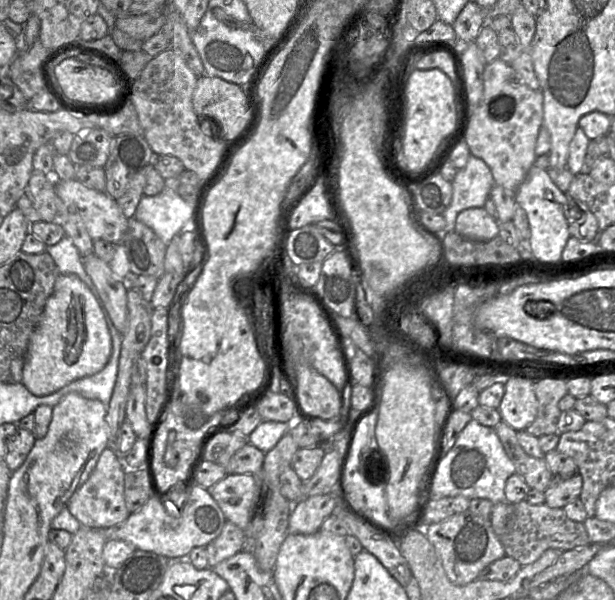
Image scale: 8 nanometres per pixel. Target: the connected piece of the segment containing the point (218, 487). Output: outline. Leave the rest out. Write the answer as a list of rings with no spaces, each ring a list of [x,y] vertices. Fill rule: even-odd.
[[[227,474],[212,488],[206,488],[222,510],[227,521],[246,530],[255,506],[256,476]]]

